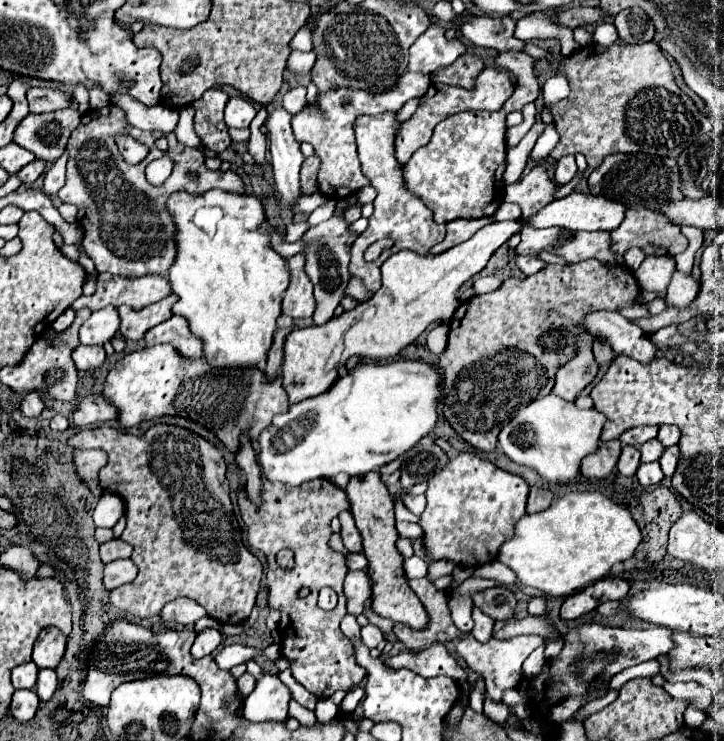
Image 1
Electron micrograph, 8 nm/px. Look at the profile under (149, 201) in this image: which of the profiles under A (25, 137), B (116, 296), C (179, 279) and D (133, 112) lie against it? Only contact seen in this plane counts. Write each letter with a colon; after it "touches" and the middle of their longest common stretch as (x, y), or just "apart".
A: touches (71, 133)
B: touches (130, 277)
C: touches (176, 222)
D: touches (134, 125)

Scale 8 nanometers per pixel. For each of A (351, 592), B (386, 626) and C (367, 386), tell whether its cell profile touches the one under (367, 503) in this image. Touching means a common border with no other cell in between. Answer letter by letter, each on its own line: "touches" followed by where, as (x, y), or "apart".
A: touches (370, 581)
B: touches (381, 616)
C: touches (364, 473)

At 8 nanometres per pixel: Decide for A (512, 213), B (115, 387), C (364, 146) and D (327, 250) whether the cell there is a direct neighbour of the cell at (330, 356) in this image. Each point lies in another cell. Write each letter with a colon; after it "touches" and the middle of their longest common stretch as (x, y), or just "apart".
A: touches (507, 220)
B: touches (284, 390)
C: touches (415, 251)
D: touches (325, 322)

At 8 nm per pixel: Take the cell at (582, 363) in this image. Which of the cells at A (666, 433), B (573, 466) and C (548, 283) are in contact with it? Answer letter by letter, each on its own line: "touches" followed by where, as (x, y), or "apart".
A: apart
B: touches (562, 397)
C: touches (565, 364)

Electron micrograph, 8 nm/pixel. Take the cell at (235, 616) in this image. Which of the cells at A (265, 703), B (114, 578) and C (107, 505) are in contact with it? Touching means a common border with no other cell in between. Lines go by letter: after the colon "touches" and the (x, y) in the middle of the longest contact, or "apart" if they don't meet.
A: apart
B: touches (132, 579)
C: touches (120, 496)

